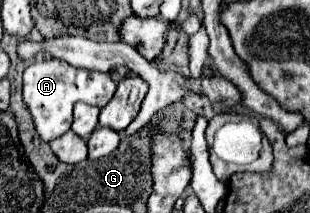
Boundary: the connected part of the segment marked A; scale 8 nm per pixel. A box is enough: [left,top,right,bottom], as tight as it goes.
[23,58,115,142]

